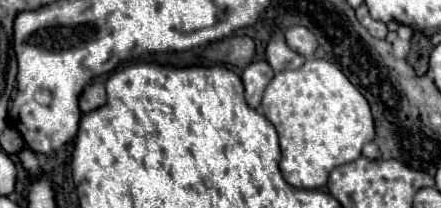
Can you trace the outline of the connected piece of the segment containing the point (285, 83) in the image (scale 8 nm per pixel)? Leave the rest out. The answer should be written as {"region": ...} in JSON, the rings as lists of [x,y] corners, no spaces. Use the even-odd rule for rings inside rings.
{"region":[[[307,60],[297,70],[273,76],[263,94],[265,118],[275,126],[281,144],[281,174],[295,188],[321,188],[335,166],[361,156],[365,142],[375,136],[373,116],[363,94],[327,60]]]}

